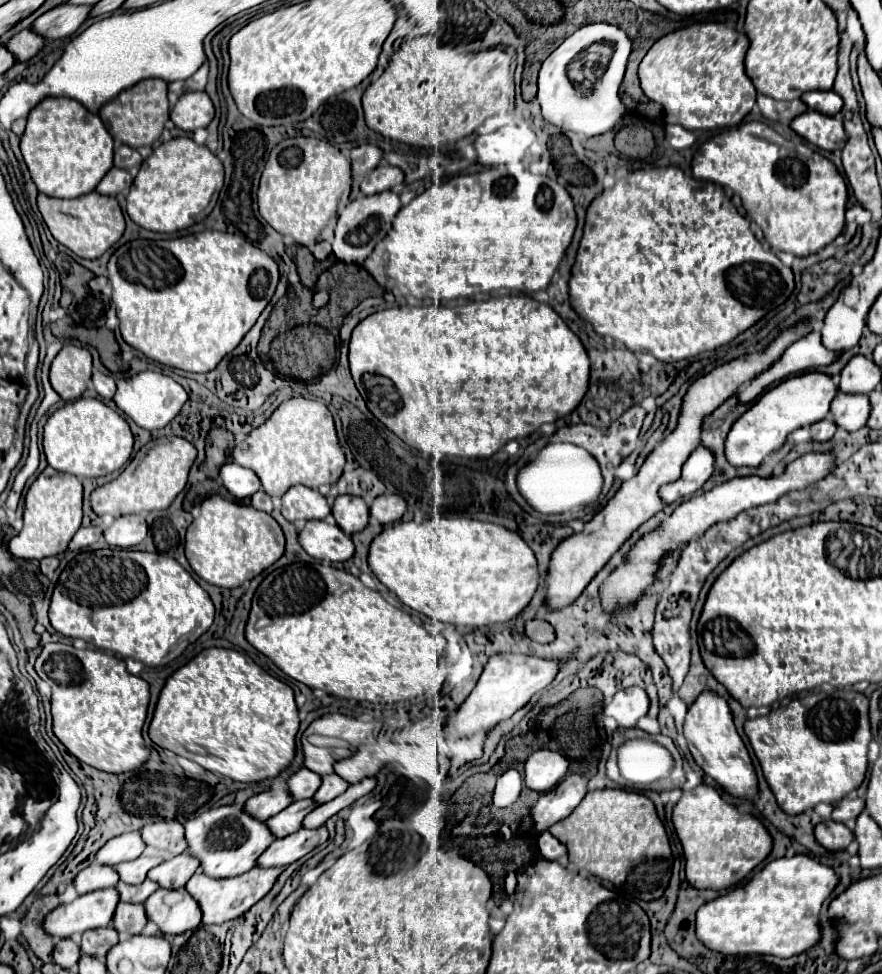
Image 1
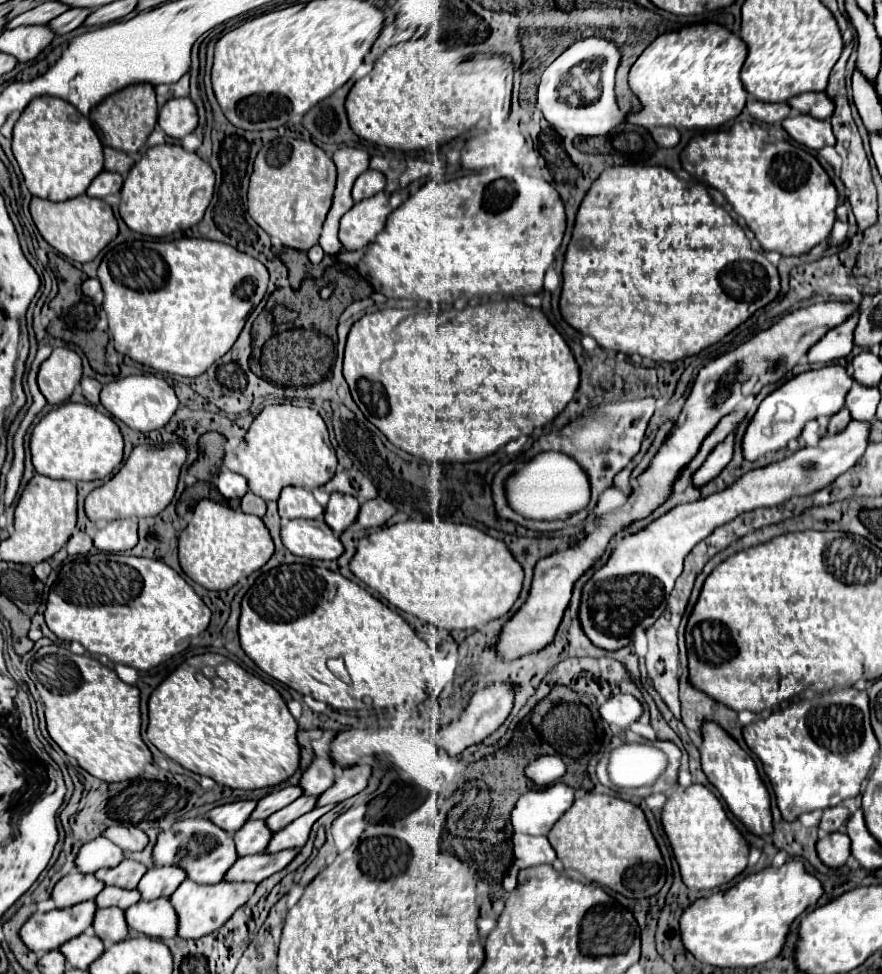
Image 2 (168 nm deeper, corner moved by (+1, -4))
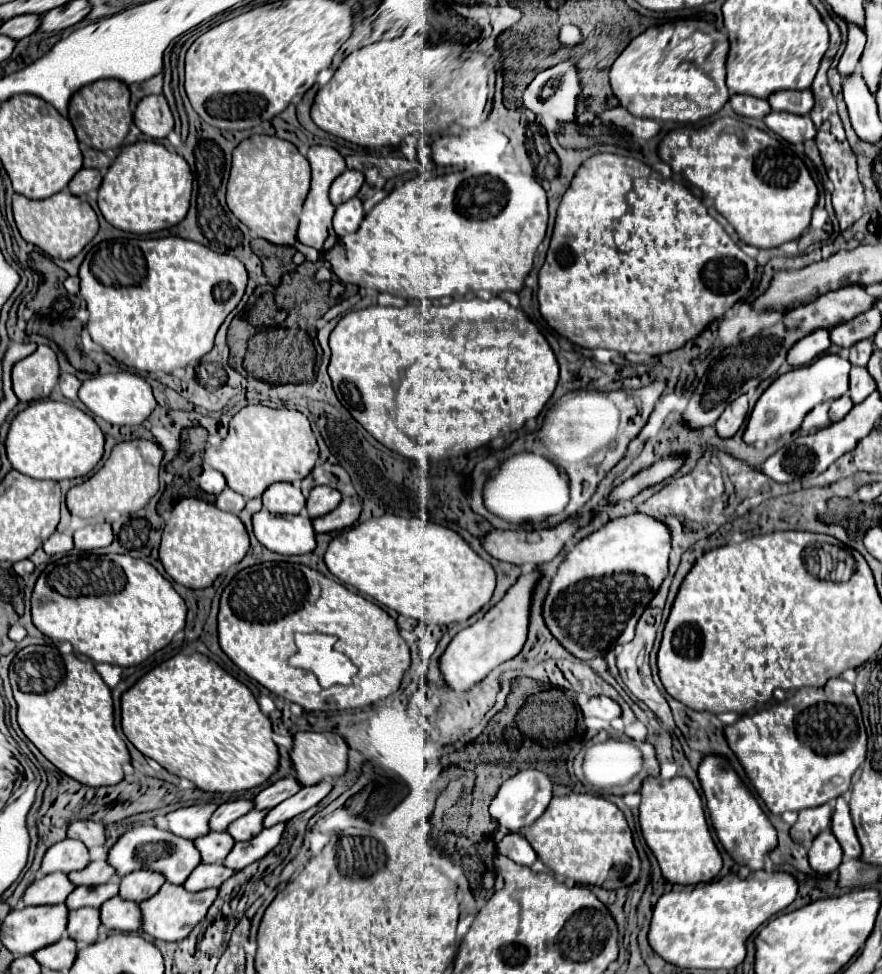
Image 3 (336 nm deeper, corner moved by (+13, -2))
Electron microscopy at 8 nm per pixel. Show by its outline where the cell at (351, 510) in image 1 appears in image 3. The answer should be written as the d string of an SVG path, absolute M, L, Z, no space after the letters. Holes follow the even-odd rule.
M315 487L307 499L307 511L311 519L323 517L329 511L333 511L337 507L337 503L341 501L339 491L335 491L333 487Z

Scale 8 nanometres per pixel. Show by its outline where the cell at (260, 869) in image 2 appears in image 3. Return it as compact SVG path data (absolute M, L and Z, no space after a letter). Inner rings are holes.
M203 863L189 875L185 889L201 891L201 889L209 889L209 887L219 887L233 875L235 875L235 871L231 871L229 867L223 867L223 863Z

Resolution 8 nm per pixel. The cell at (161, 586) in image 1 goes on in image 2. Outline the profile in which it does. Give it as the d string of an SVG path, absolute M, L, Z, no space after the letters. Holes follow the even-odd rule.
M87 553L69 557L49 589L45 609L45 623L61 641L79 641L89 653L103 655L110 663L129 665L139 671L153 669L184 651L192 638L207 629L209 619L209 607L169 565L123 553Z

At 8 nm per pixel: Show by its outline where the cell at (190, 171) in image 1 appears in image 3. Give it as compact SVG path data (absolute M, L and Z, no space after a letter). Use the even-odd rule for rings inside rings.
M137 141L133 145L123 147L121 155L111 163L109 173L105 175L99 187L99 209L113 227L129 233L145 235L145 233L173 227L179 221L183 221L189 211L191 191L193 191L193 173L181 155L177 155L175 151L169 151L165 145L155 141Z

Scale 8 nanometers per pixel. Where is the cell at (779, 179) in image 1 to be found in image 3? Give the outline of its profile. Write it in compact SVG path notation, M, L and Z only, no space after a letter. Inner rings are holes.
M723 117L701 129L671 131L659 145L659 157L715 201L715 209L735 227L743 243L771 249L805 233L819 199L809 169L789 147L775 135Z

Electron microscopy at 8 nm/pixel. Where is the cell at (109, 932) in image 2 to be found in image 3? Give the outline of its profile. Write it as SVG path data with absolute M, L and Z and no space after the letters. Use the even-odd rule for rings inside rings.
M83 907L83 909L69 913L67 931L69 931L71 939L75 939L77 955L83 947L89 947L91 943L95 943L99 939L99 927L101 927L99 909Z

